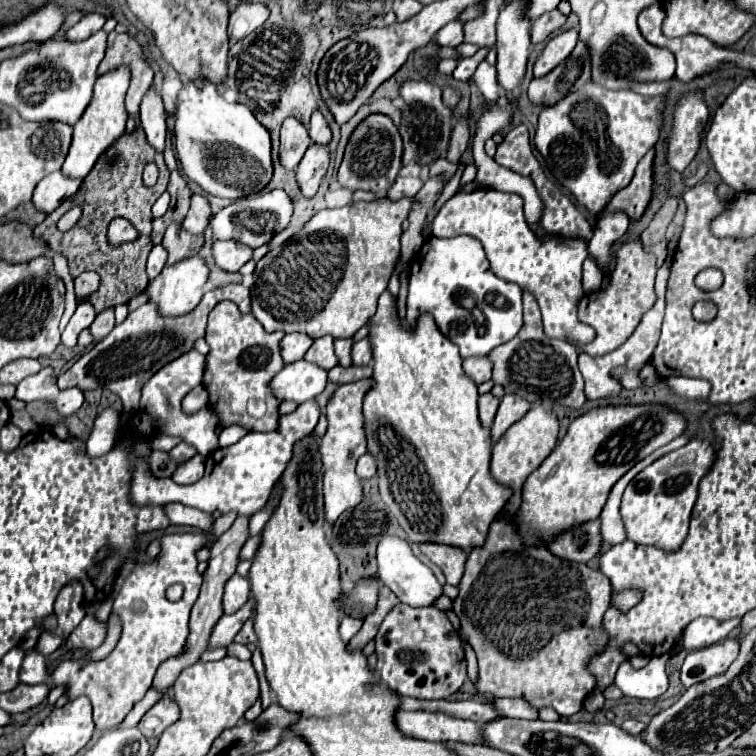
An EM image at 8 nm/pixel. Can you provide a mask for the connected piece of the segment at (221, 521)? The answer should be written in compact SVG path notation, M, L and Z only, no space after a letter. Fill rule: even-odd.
M228 512L228 516L220 516L216 522L214 522L214 532L220 536L220 534L224 534L230 526L232 526L232 522L236 520L236 512Z

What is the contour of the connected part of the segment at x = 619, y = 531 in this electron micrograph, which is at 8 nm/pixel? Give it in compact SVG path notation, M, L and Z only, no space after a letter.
M688 434L678 436L678 438L672 440L670 444L658 448L656 452L652 452L648 458L640 460L632 470L626 472L626 476L622 476L622 478L614 484L614 488L612 488L608 500L606 500L606 506L604 506L602 514L600 514L600 520L602 520L602 538L604 538L606 542L610 542L610 544L620 544L620 542L624 542L624 540L628 538L626 532L624 532L622 516L620 516L620 500L622 500L622 494L624 494L626 486L630 484L630 480L632 480L640 470L644 470L646 466L650 466L654 460L658 460L660 456L664 456L664 454L668 454L668 452L672 452L672 450L688 444L688 442L690 442L690 436L688 436Z

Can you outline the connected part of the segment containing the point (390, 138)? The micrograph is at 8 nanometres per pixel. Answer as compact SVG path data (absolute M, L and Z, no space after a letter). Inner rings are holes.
M372 114L354 130L338 170L338 182L350 190L370 190L378 194L386 192L394 184L400 168L402 168L402 138L398 134L398 128L388 116Z

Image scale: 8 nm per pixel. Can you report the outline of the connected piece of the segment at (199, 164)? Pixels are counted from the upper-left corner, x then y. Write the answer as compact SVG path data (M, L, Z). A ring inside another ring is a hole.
M182 80L174 144L184 174L198 182L206 194L238 200L264 190L272 180L270 132L246 106L226 102L212 82L206 82L204 88L196 88L194 82Z

